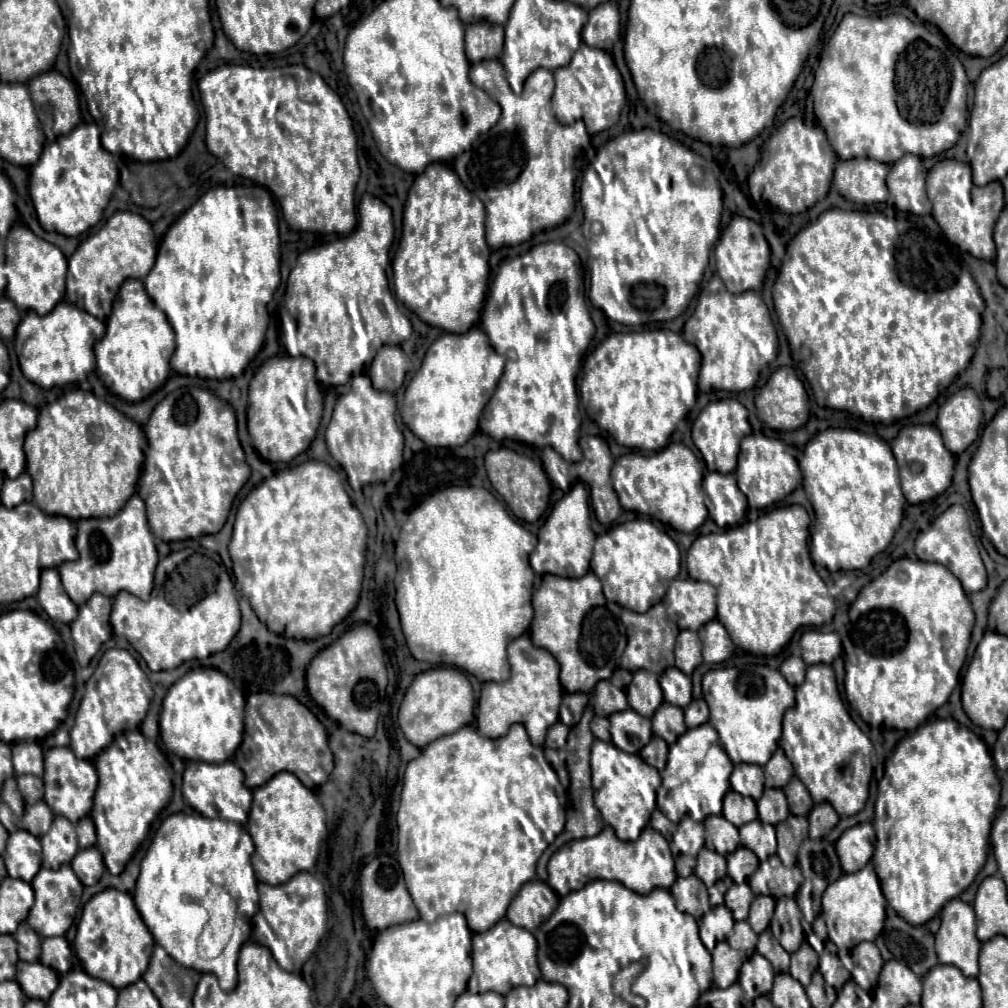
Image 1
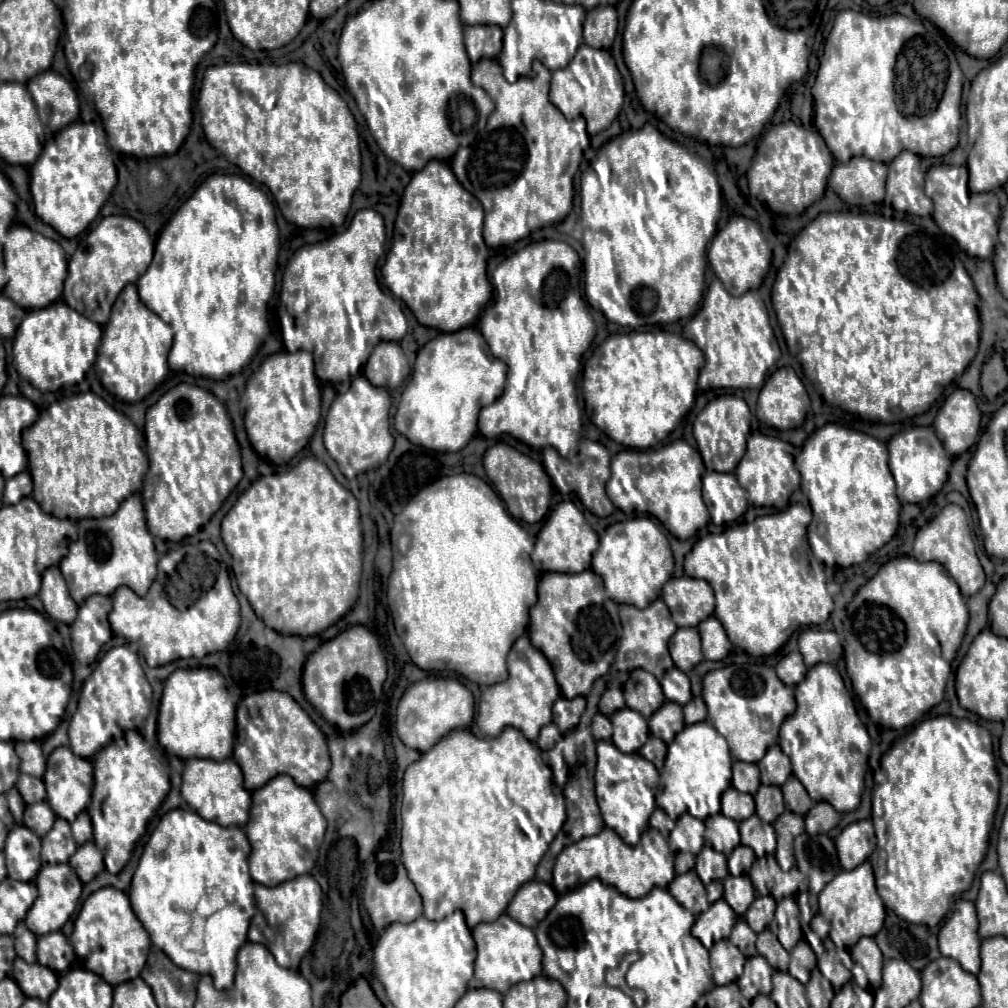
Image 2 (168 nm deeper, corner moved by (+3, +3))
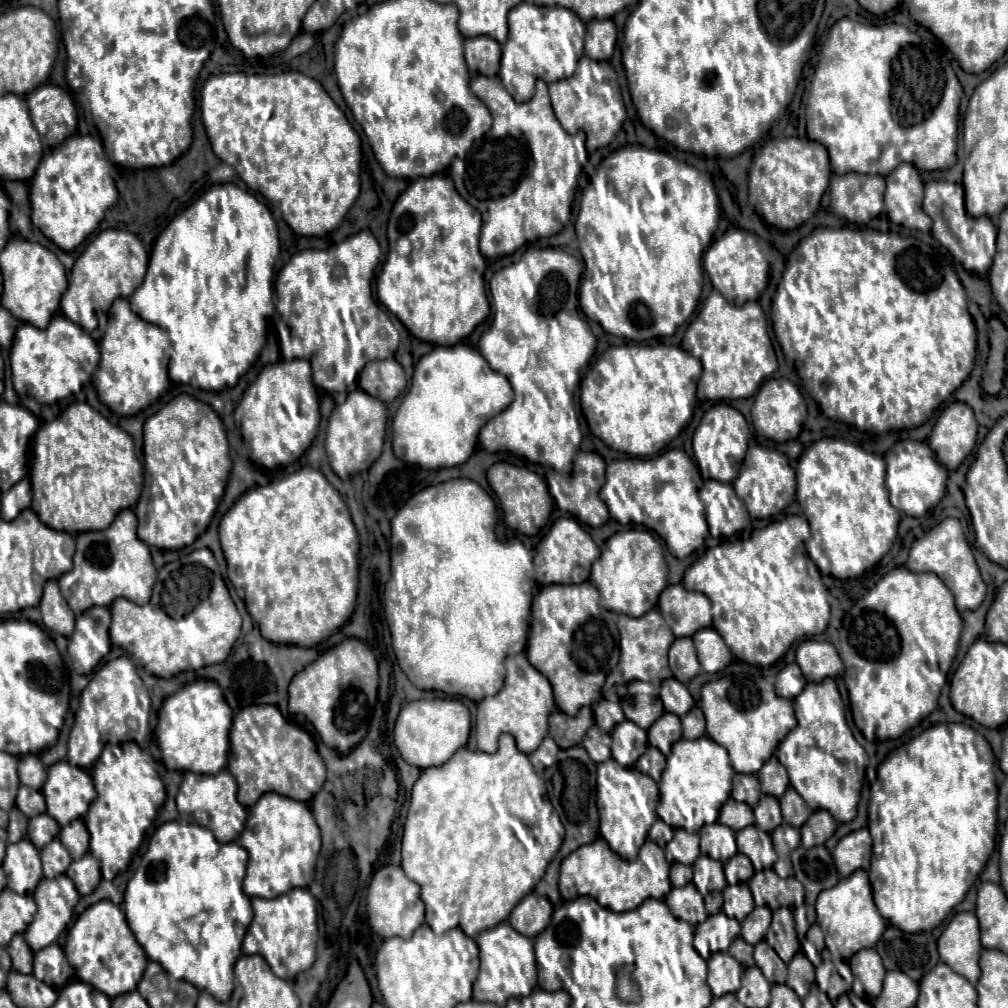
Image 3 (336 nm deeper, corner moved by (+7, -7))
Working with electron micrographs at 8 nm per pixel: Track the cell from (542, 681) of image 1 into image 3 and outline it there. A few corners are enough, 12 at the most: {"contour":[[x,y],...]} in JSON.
{"contour":[[524,652],[504,688],[478,702],[478,750],[508,732],[530,754],[548,734],[554,696]]}

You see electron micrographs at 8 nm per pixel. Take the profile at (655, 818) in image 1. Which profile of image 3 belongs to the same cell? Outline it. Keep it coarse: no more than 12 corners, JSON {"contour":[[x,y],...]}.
{"contour":[[662,820],[652,824],[648,838],[660,848],[672,840],[674,829]]}

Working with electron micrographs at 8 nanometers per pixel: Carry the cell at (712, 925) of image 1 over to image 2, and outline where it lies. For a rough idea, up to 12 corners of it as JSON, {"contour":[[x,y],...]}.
{"contour":[[716,900],[692,926],[706,948],[730,936],[736,912]]}

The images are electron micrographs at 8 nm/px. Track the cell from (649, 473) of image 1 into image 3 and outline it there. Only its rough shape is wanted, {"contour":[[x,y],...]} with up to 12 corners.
{"contour":[[684,450],[614,460],[610,516],[686,558],[708,536],[703,481]]}

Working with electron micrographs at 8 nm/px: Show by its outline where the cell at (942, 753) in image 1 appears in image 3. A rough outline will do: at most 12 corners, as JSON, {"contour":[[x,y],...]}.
{"contour":[[938,724],[878,766],[876,908],[934,930],[997,835],[991,746]]}

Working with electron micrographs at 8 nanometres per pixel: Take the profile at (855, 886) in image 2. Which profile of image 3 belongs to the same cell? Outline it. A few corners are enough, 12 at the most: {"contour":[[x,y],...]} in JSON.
{"contour":[[856,870],[816,900],[824,934],[849,964],[886,922],[868,874]]}

